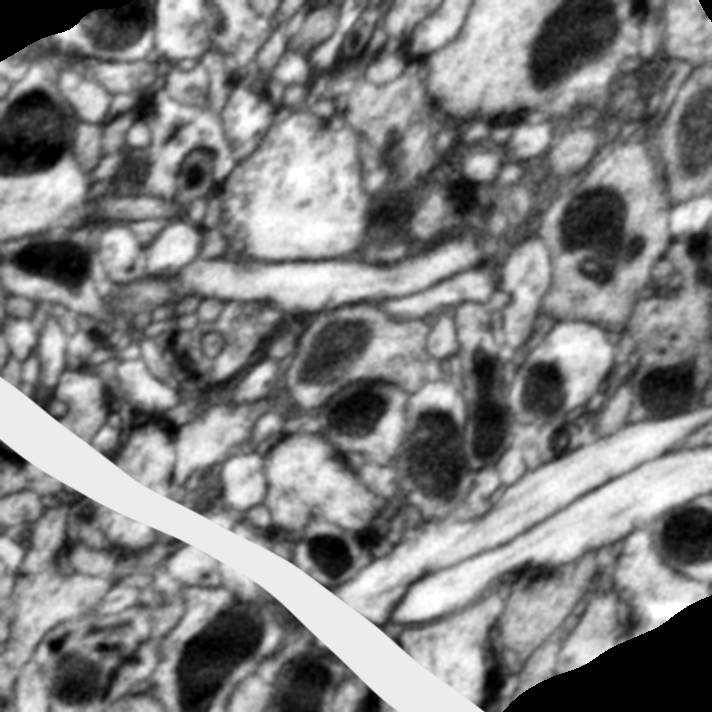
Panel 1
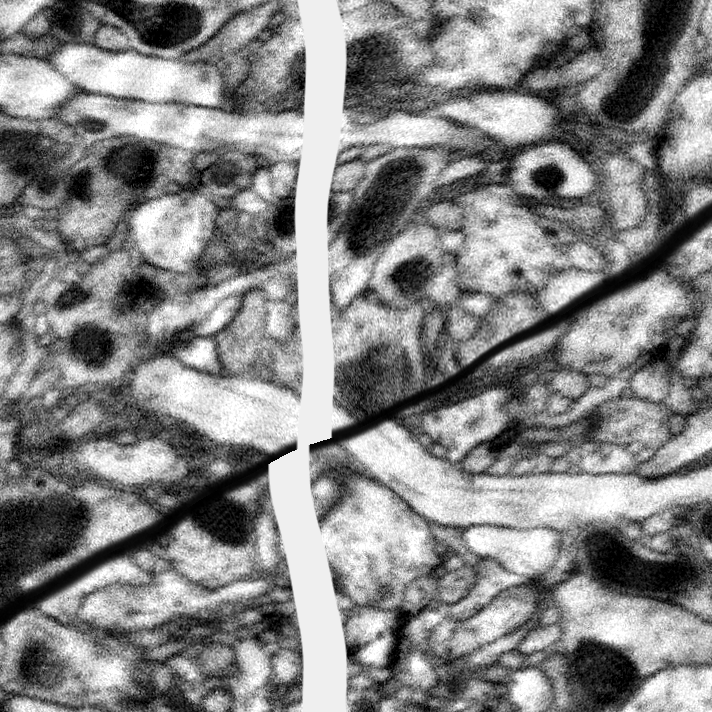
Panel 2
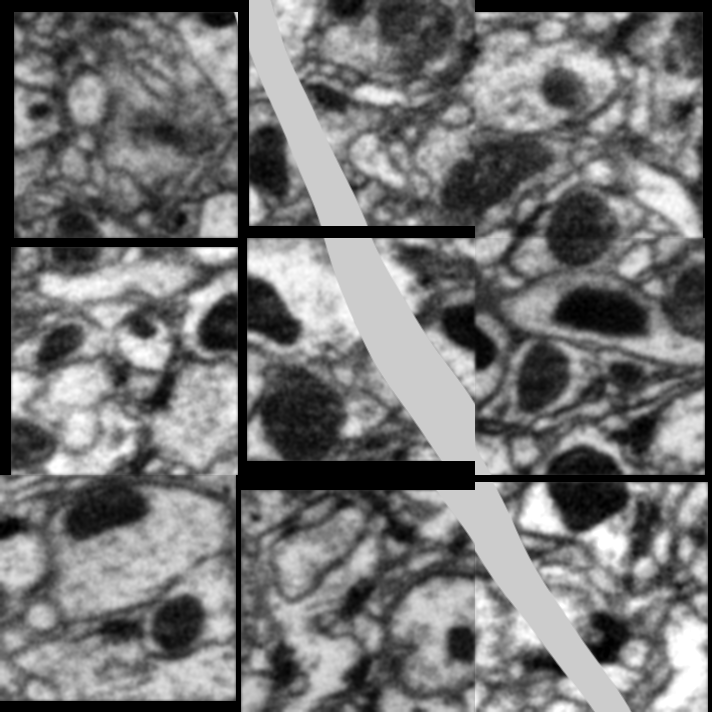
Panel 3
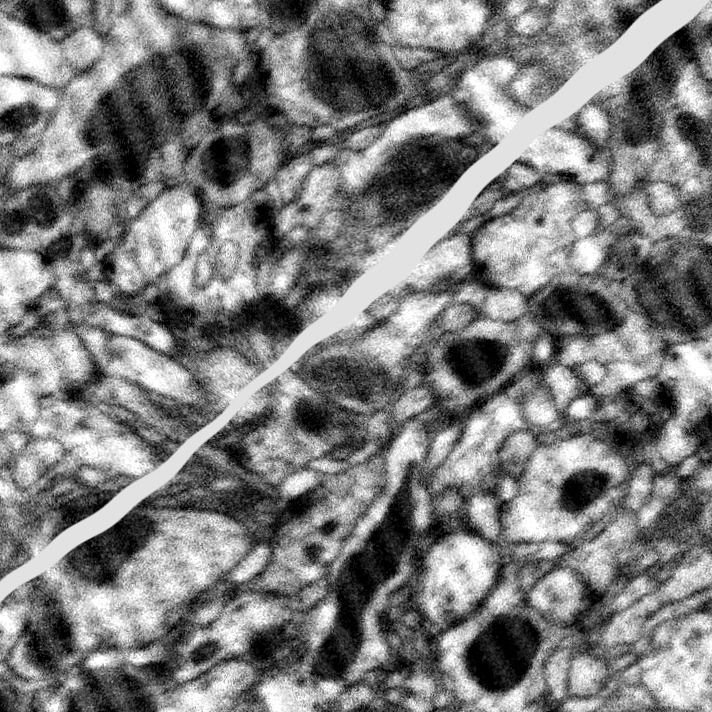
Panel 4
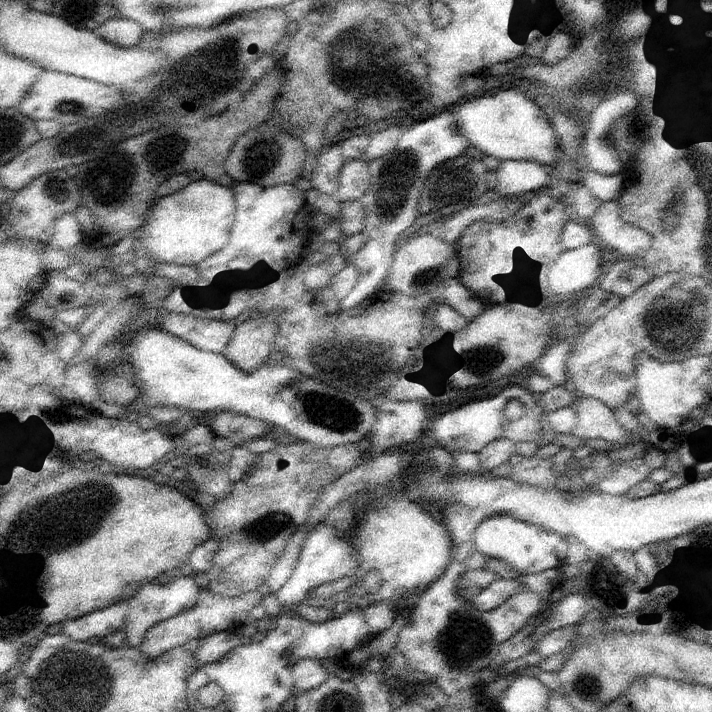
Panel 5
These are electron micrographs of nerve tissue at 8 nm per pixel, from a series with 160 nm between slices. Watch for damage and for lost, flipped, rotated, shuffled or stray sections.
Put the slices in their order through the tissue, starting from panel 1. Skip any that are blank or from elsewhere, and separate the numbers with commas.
1, 2, 5, 4, 3

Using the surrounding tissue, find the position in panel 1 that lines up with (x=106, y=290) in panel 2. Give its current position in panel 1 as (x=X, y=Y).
(x=604, y=283)

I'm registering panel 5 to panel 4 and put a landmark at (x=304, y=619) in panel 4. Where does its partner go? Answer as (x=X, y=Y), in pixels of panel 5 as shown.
(x=271, y=608)

